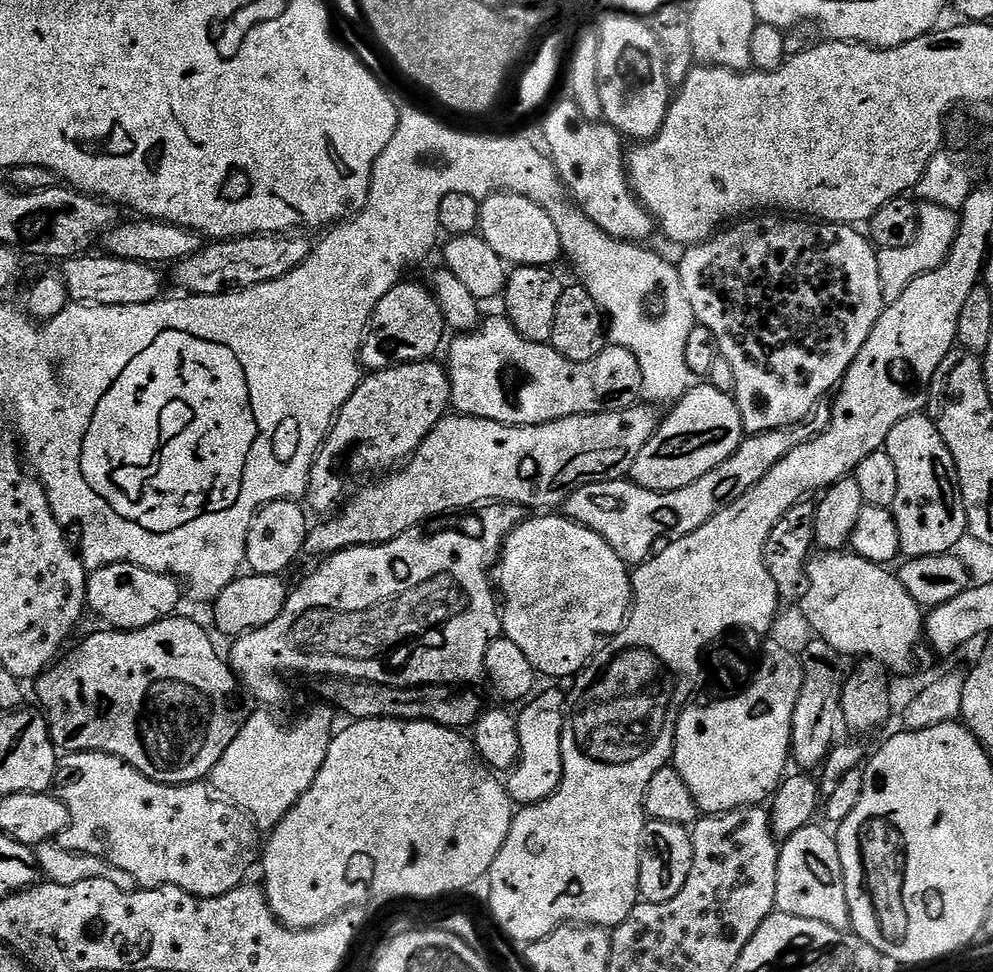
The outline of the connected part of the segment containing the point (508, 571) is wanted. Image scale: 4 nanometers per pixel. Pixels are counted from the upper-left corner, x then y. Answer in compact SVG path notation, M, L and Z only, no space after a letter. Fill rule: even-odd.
M536 514L533 518L525 519L523 524L518 525L514 531L509 534L508 539L504 541L502 555L498 561L498 572L500 568L500 584L498 580L498 592L502 597L502 632L526 658L535 666L537 673L544 676L569 676L575 677L588 667L593 656L596 655L605 638L611 638L624 627L625 620L628 619L629 611L634 603L632 594L632 578L630 575L629 565L614 554L614 550L609 546L602 537L594 530L586 526L577 524L575 520L569 520L563 514Z

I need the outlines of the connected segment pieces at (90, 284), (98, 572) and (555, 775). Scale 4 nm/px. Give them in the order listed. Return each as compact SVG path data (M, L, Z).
M81 254L72 257L71 260L63 261L62 275L64 284L68 287L69 297L77 304L101 304L102 306L118 306L119 304L149 304L155 300L161 299L165 295L164 280L166 284L166 276L164 276L159 267L151 264L143 264L142 262L130 262L123 260L117 256L107 254L99 254L100 256L92 256L93 254Z
M107 564L89 571L87 607L93 617L104 619L109 629L142 630L154 622L167 620L179 609L176 607L180 604L180 584L181 581L169 573L146 570L137 564Z
M552 688L533 695L518 712L516 725L520 739L520 761L506 776L509 796L517 805L536 804L556 792L560 780L564 777L562 762L562 730L564 729L564 709L566 696L562 691Z

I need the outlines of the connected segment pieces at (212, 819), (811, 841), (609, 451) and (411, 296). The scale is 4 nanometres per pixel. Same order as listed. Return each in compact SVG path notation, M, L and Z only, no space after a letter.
M69 752L59 757L56 765L55 787L58 789L61 802L64 803L68 811L68 825L62 835L59 836L58 843L71 852L94 854L94 858L102 858L106 862L110 862L110 866L118 866L118 870L126 870L126 874L131 874L134 877L134 882L141 889L181 888L195 896L216 898L230 890L239 888L241 884L249 879L248 871L255 864L257 867L258 857L262 852L261 833L253 820L227 794L222 794L222 790L218 790L210 782L163 784L162 782L154 782L150 778L146 778L146 774L134 770L134 766L130 766L125 760L117 756L111 756L105 752Z
M809 826L798 830L798 834L783 841L778 862L778 890L776 891L776 908L786 914L794 914L794 918L810 918L814 922L822 922L826 926L847 929L850 924L850 910L846 902L846 882L842 862L838 854L835 835L824 828Z
M640 402L618 412L571 416L549 424L523 426L499 424L477 416L445 415L444 419L432 427L432 432L420 443L416 453L403 467L385 475L388 477L378 481L373 488L366 489L360 500L349 499L335 515L325 519L328 520L325 524L320 524L317 528L315 525L305 540L304 552L307 555L320 556L316 558L327 558L333 552L341 552L344 548L357 548L363 544L385 544L398 538L406 530L423 525L433 518L440 518L457 510L471 509L468 508L471 504L480 506L485 502L503 502L521 504L526 510L555 509L552 507L555 504L556 507L563 505L575 488L607 480L625 479L631 473L638 454L642 454L642 446L650 442L657 430L658 415L656 416L655 411L657 412L655 407Z
M401 282L378 302L368 325L364 344L360 347L360 362L365 369L380 372L384 368L393 368L399 364L410 364L413 360L427 360L435 357L436 351L445 343L446 325L444 315L431 287L424 284Z

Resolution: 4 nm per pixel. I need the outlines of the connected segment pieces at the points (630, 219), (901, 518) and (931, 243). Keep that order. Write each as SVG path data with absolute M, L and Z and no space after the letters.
M567 102L556 108L555 111L543 113L544 140L548 143L547 155L556 165L556 173L560 181L568 189L571 199L606 234L610 234L615 240L626 240L629 242L644 242L648 235L654 232L654 221L644 203L632 191L632 182L628 179L626 167L626 147L618 129L613 128L607 122L593 122L581 120L580 113L573 107L574 102Z
M921 414L902 418L894 430L890 430L886 450L898 469L898 498L892 503L892 516L898 522L900 551L905 557L942 556L953 551L952 548L968 532L968 515L964 509L964 499L960 493L960 483L956 477L954 458L931 416Z
M921 203L919 209L918 230L911 242L898 250L881 248L877 251L878 278L882 282L882 294L885 301L897 300L902 294L902 290L906 290L906 286L910 286L910 282L914 282L914 278L935 268L941 268L944 265L944 259L948 257L954 246L954 238L960 229L959 215L946 206L929 203Z

